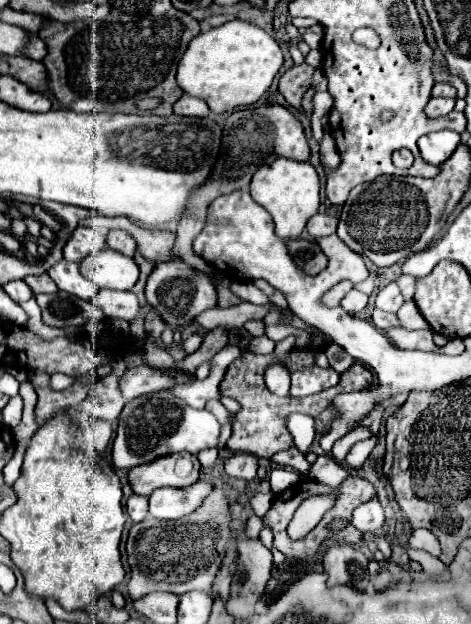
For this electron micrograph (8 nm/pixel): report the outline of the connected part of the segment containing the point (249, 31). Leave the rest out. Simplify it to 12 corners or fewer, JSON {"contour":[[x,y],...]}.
{"contour":[[250,22],[198,34],[176,82],[214,114],[256,104],[282,50]]}

